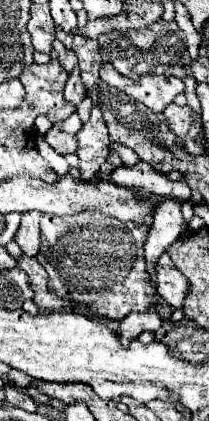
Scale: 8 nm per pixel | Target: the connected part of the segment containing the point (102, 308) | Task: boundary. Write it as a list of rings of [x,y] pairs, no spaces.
[[[79,213],[71,217],[41,217],[41,231],[43,231],[43,245],[37,253],[39,263],[49,273],[49,287],[65,299],[79,301],[87,305],[95,317],[107,319],[123,319],[131,311],[147,311],[153,303],[163,307],[157,309],[161,319],[169,319],[171,307],[163,299],[151,299],[151,295],[137,295],[137,255],[143,255],[143,243],[147,239],[149,227],[137,225],[133,221],[123,223],[113,217],[105,217],[101,213]]]

